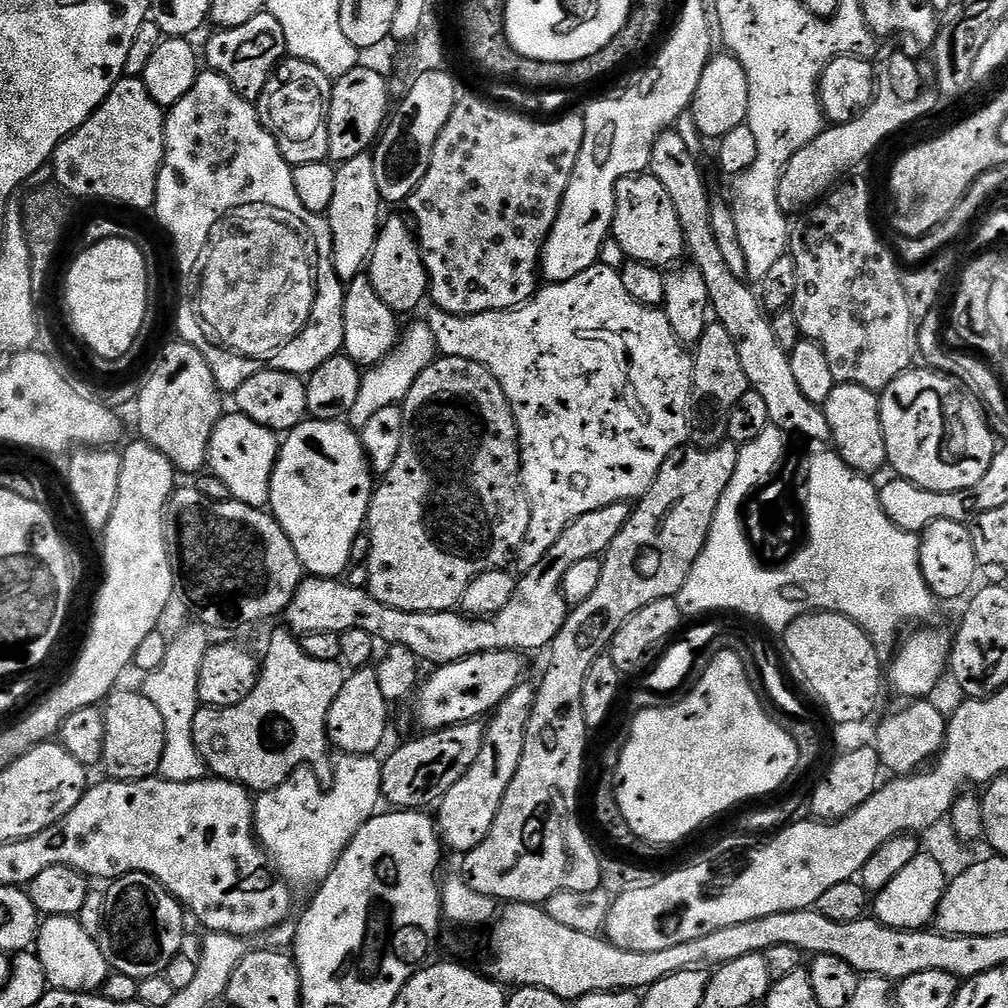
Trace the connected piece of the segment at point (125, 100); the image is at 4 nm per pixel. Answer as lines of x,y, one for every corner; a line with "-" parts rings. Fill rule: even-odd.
120,79
100,109
56,147
50,161
50,168
56,171
55,183
72,198
93,196
128,208
151,209
164,161
165,115
165,109
150,98
143,79

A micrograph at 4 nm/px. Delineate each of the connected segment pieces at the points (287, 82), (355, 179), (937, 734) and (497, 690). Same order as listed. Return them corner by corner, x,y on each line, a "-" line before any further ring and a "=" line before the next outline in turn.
291,58
281,60
266,82
258,101
260,121
278,142
278,150
282,150
282,158
286,158
288,164
295,166
328,160
332,85
333,81
322,74
318,66
=
371,155
350,158
336,168
334,198
326,213
332,235
332,265
342,282
358,278
367,269
374,254
374,242
382,223
382,201
378,194
378,182
374,178
374,162
=
916,698
900,713
892,712
876,728
874,747
881,765
892,771
893,777
913,775
929,762
935,761
944,747
944,735
948,732
948,720
940,713
940,708
928,698
=
483,652
474,654
465,660
459,660
453,664
441,664
428,681
421,683
418,688
420,697
416,700
416,720
425,724
425,729
439,730
450,728
454,724
465,724
468,720
479,720
496,711
516,687
521,684
524,672
525,657
519,652

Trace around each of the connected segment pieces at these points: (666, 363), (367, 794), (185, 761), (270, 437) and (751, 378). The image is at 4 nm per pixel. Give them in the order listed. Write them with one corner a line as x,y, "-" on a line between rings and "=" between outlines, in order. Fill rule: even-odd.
598,262
582,270
582,274
561,284
545,283
527,304
522,304
519,308
507,308
505,312
452,316
438,307
433,307
431,311
432,313
426,317
426,323
433,334
439,355
457,356
484,364
486,370
490,370
490,374
494,374
494,378
502,386
512,407
516,428
520,432
520,480
530,502
530,530
526,530
526,542
522,542
518,557
521,569
527,570
538,566
538,562
542,562
550,546
554,546
554,542
558,542
558,538
562,538
564,531
575,520
582,518
582,514
590,514
590,510
602,510
602,506
639,501
640,497
645,496
650,490
658,470
662,470
662,462
666,462
670,454
689,443
692,407
691,355
674,334
663,310
647,308
645,304
634,302
634,298
626,294
626,286
622,286
622,278
617,269
=
341,753
336,762
337,783
329,790
305,766
290,774
282,786
261,792
254,800
255,837
269,857
276,856
276,864
285,876
281,877
297,889
315,889
329,876
337,858
361,826
377,813
382,800
379,757
=
192,622
175,637
171,637
166,662
158,666
158,670
147,673
143,677
142,691
154,706
158,706
158,714
162,714
162,722
166,726
166,750
162,754
159,779
170,782
186,780
202,780
206,776
206,765
196,749
192,737
194,722
192,716
202,706
198,694
198,676
202,670
202,658
206,658
206,650
210,646
209,629
199,623
=
224,414
216,424
209,441
207,467
211,475
226,482
233,500
240,500
251,508
264,508
268,504
272,471
280,454
281,441
277,433
263,428
258,422
239,414
231,415
=
676,131
663,132
658,138
658,142
654,144
650,174
654,178
658,178
658,182
662,182
662,186
666,189
666,194
670,194
670,202
674,202
674,210
678,210
678,222
682,222
682,234
684,235
684,246
687,255
690,257
691,263
695,264
698,270
702,270
702,278
706,278
708,302
715,319
722,326
726,326
730,338
734,338
736,349
738,350
738,358
742,358
742,370
746,370
748,387
751,391
757,392
766,402
772,419
771,427
780,428
785,434
791,434
796,438
804,436
803,439
805,441
831,441
830,422
826,422
826,414
823,407
810,402
810,398
806,398
806,394
802,394
802,389
798,386
798,382
795,381
793,371
790,370
789,349
780,345
780,340
776,337
776,332
772,329
771,322
768,321
770,316
762,303
761,297
757,293
755,296
744,285
745,281
741,277
735,276
730,270
730,266
726,266
726,258
722,258
722,250
718,246
718,238
714,238
714,226
710,226
710,210
712,209
713,197
711,195
708,196
708,184
704,181
704,172
700,169
700,164
696,161
696,156
692,153
692,148
688,145
687,138

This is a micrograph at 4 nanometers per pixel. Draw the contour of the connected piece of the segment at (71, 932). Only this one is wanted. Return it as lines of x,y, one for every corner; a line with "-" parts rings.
50,916
41,923
34,951
40,957
49,985
58,992
99,993
110,975
97,937
82,930
75,916

